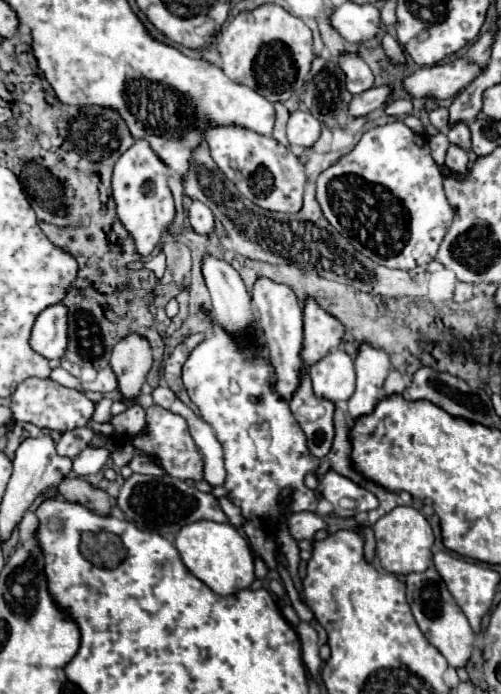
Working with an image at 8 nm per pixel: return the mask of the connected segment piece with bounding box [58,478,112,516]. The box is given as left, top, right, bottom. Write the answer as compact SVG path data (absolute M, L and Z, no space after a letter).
M64 478L62 484L58 486L60 494L68 500L68 502L76 502L76 504L82 504L86 506L88 510L92 510L94 514L100 514L100 516L110 516L110 510L112 510L112 500L110 496L100 490L100 488L94 488L90 486L88 482L80 480L80 478Z

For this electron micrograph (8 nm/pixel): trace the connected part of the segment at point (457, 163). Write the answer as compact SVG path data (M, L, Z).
M450 144L448 146L448 152L446 152L446 166L454 174L464 174L466 172L466 166L468 166L466 150L460 148L460 146L456 146L456 144Z

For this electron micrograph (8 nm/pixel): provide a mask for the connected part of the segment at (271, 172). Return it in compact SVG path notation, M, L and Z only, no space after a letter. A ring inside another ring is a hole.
M236 124L206 126L204 138L218 168L226 174L230 182L236 184L236 188L248 200L272 212L290 212L290 214L300 212L306 174L302 162L296 158L296 154L290 148L282 146L278 140L270 136L252 132Z

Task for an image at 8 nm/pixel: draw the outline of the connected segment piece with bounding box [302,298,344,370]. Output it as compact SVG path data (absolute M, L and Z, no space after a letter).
M312 298L304 306L304 350L302 360L308 366L324 358L330 350L338 348L344 334L344 326L330 314L326 314Z

